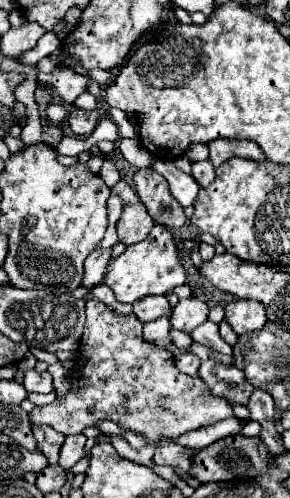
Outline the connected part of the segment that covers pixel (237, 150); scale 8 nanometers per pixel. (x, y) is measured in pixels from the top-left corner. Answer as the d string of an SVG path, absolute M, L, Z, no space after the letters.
M216 139L208 143L210 149L210 161L214 167L222 165L224 161L232 157L246 157L246 159L256 159L262 161L266 159L262 149L254 141L238 141L238 139Z

